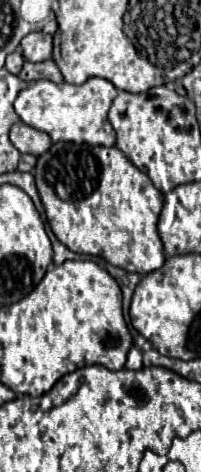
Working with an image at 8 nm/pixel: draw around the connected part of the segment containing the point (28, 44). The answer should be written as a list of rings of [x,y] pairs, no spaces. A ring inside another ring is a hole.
[[[31,32],[21,42],[23,58],[29,62],[43,62],[53,54],[53,36],[43,32]]]

